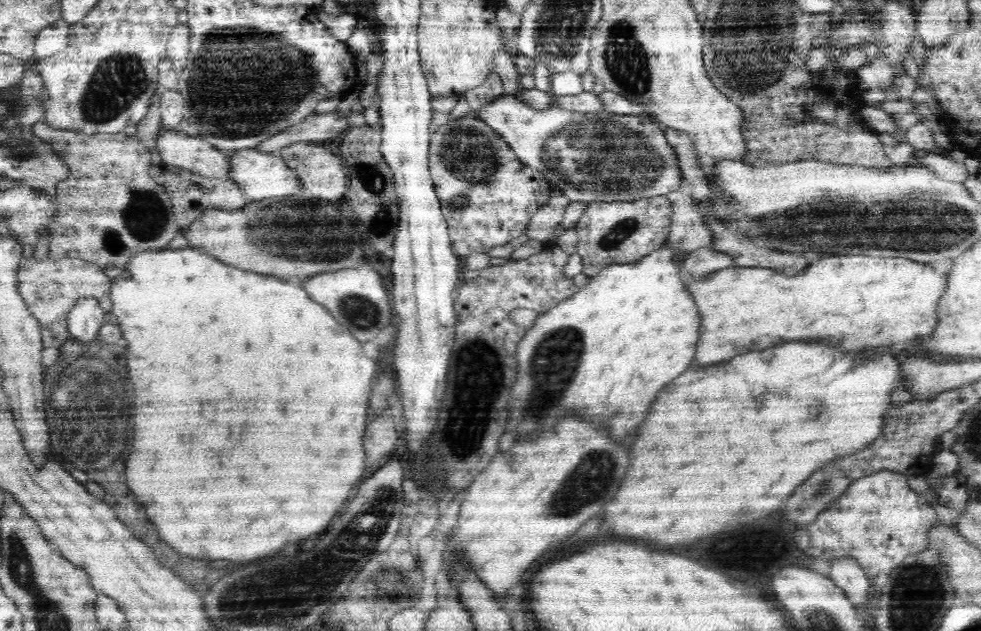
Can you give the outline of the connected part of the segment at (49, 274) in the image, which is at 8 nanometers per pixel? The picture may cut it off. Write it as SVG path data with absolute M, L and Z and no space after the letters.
M22 258L17 270L18 292L22 295L23 301L26 303L27 309L38 320L41 328L41 337L43 346L48 348L60 348L64 342L70 339L68 333L67 319L71 308L82 297L96 297L108 295L111 290L111 278L102 272L102 269L95 264L88 264L83 260L76 258L44 258L44 260L34 260L34 258Z

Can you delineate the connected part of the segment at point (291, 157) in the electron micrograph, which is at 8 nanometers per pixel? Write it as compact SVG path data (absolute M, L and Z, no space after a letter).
M297 142L293 145L286 146L286 150L278 150L278 154L282 156L283 161L291 168L296 177L302 183L304 193L324 198L324 200L340 200L347 191L346 182L349 182L346 175L344 164L340 164L342 160L338 156L334 156L330 150L326 150L320 144L312 144L306 142Z

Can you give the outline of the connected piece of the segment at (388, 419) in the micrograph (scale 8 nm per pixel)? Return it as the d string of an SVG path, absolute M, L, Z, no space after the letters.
M384 413L370 421L364 432L366 472L374 472L378 468L378 462L396 448L396 440L398 432L392 416Z

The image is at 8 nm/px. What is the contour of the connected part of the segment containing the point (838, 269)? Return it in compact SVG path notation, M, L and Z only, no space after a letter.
M835 254L830 256L830 258L821 258L819 261L810 264L808 268L804 268L802 272L794 274L794 276L782 274L771 268L732 266L714 271L707 277L695 279L695 282L687 285L687 290L693 296L701 319L697 349L693 358L695 366L727 361L734 355L764 350L765 348L778 346L790 341L829 342L829 344L833 344L835 348L839 348L843 352L854 352L854 350L863 350L874 346L887 347L890 345L915 344L917 341L920 341L920 338L930 336L939 321L937 304L947 287L946 276L940 276L938 272L934 272L934 268L922 266L918 262L910 262L906 258L883 258L882 260L880 258L870 258L870 256L840 256Z

